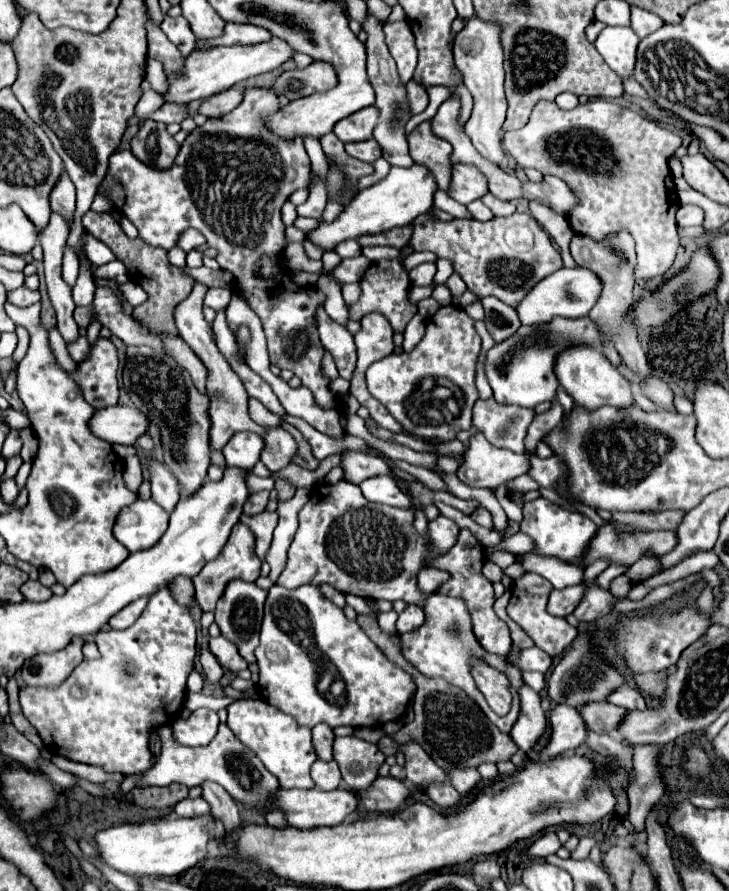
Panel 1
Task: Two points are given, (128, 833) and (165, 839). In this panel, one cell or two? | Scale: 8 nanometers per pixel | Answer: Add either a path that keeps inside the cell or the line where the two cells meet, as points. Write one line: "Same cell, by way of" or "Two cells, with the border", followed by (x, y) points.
Same cell, by way of (146, 845)

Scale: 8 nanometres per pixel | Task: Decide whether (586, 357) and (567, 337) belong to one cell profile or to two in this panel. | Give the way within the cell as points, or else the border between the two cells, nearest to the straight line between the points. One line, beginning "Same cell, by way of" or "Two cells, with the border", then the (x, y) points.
Two cells, with the border (560, 387), (560, 381), (555, 371), (556, 360), (559, 359), (559, 355), (565, 351), (572, 350), (573, 347), (596, 347), (597, 349), (602, 349)

